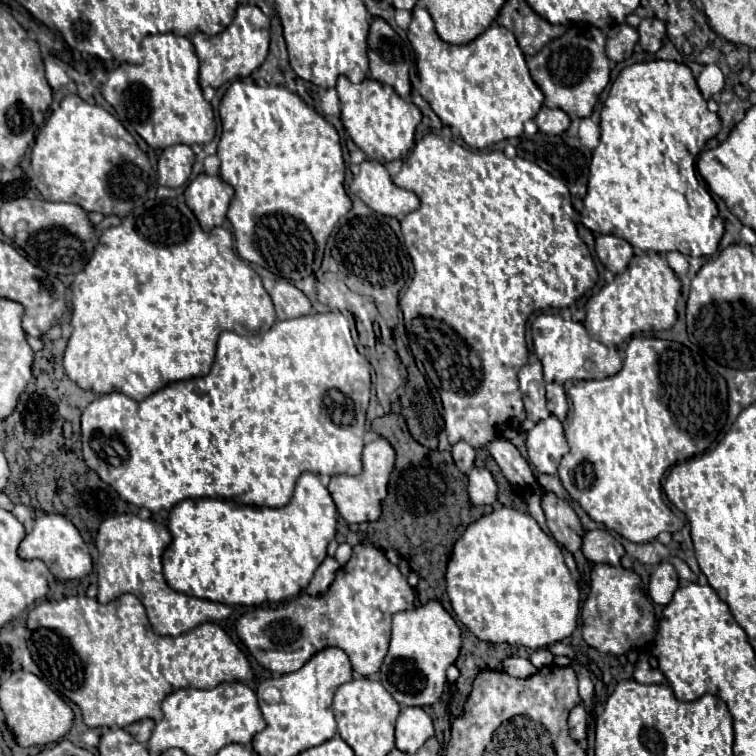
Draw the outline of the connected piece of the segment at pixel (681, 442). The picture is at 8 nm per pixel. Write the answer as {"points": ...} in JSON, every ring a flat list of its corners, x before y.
{"points":[[638,335,628,342,625,355,624,366,616,376,610,376,610,378,604,378,604,380,580,380,580,382,566,384,566,396,568,396,570,412,564,420,564,432,566,432,566,438,568,438,568,444,570,444,570,452,562,458,558,474,560,474,560,480,566,488,566,492,570,494,570,498,576,500,582,506,582,510,594,522,604,524,608,530,618,532,622,538,626,538,630,542,642,544,642,542,654,540,660,532,672,532,674,534,674,532,682,530,682,526,684,526,682,520,662,500,660,480,662,480,664,472,672,467,672,464,706,452,718,440,718,436,722,434,722,428,726,424,726,414,728,414,728,388,726,388,726,380,720,376,718,370,714,370,714,368,712,368,712,372,710,370,700,370,696,360,692,358,692,352,680,342,668,342,668,340,660,340,660,338,644,338,644,336]]}

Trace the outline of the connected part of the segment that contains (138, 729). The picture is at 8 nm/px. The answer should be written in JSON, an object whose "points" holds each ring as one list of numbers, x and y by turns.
{"points":[[150,718,126,726,126,730,128,730,140,744,148,744,150,734,152,734,152,728,154,728,154,720,150,720]]}

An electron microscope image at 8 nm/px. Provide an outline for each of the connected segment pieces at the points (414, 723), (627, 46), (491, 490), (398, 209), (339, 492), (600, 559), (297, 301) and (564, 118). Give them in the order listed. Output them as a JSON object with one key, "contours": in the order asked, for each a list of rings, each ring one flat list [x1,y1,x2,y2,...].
{"contours":[[[402,708,396,720,396,748,414,754,434,734,432,720,422,708]],[[618,24,618,26,610,28,610,32,608,32,606,54,612,62,622,62,632,54,636,42,638,42,636,28,632,28,628,24]],[[472,468,468,478,468,494,474,506,488,506,498,500,498,486,486,468]],[[364,160,360,164,360,174,354,176,350,192,384,216,402,216,420,206,416,194,396,186,388,170,376,160]],[[378,438,370,444,364,446,364,452,362,452,362,464,364,464,364,472,358,474,358,476,346,476,346,474,340,474,340,476,332,476,330,484,328,484,328,490,332,494,332,500,338,508,338,514,350,522,350,524,360,524,360,522,372,522,372,520,378,520,380,514,382,514,382,500,386,498,386,488,388,488,388,478,390,478,390,472,394,468,394,448,384,440,384,438]],[[598,528,598,530,592,530,584,536,582,552,590,562,620,566,620,558,624,554,624,548,618,540,612,538,610,532]],[[278,280,276,286,270,290,270,296,276,306,278,320,296,318,296,316,304,316,312,312,312,304,308,296,286,280]],[[542,106,542,110,534,118,534,122,536,122,538,130,544,134,562,134,570,126,570,116,560,108]]]}

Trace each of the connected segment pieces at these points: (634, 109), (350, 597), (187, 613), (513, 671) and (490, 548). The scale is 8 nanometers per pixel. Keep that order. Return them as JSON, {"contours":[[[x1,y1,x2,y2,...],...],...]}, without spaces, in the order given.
{"contours":[[[670,60,626,66,610,85,600,116,602,134,590,162,582,224,594,234,616,234,640,250,654,250,658,254,678,250,684,256,714,254,724,234,724,222,718,216,710,192,696,176,696,158,706,142,720,132,722,122,718,114,706,108,706,100,696,86,692,70,686,64]],[[358,542,352,558,338,570,326,594,308,598,308,594,302,592,276,608,250,610,238,620,236,632,258,664,270,672,296,672,320,650,336,646,348,654,354,672,370,676,380,670,388,652,392,616,412,610,414,600,414,590,398,566,390,564,386,554,374,544]],[[136,514,106,518,98,528,98,600,106,604,126,592,138,596,146,608,152,630,160,636,178,636,202,622,228,618,232,614,230,606,180,594,166,584,162,574,162,554,170,542,172,536,168,528,154,520,142,520]],[[514,654,504,660,504,672,508,672,510,676,516,676,516,678,528,678,528,676,536,674,538,670,534,668,534,664,528,658]],[[500,506,500,510,470,524,454,544,446,570,446,592,458,620,472,630,474,636,492,644,508,642,530,650,546,648,568,638,576,630,580,612,578,584,572,580,564,564,558,544,542,532,530,514,506,506]]]}

